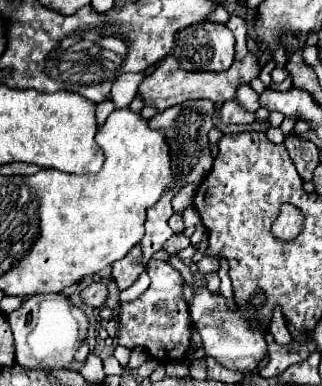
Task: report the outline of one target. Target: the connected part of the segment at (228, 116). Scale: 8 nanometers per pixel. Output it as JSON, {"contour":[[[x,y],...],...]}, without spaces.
{"contour":[[[232,99],[232,101],[228,101],[228,103],[222,105],[222,109],[220,109],[220,119],[222,119],[226,125],[228,125],[228,123],[244,123],[244,125],[250,125],[250,123],[256,121],[256,115],[250,113],[250,111],[246,111],[236,99]]]}

